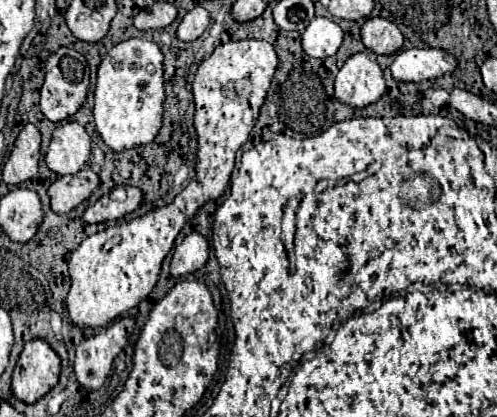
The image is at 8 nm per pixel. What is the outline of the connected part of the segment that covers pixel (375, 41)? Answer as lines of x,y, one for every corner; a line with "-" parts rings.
370,17
362,25
362,43
374,53
390,55
402,47
402,33
392,21
384,17

